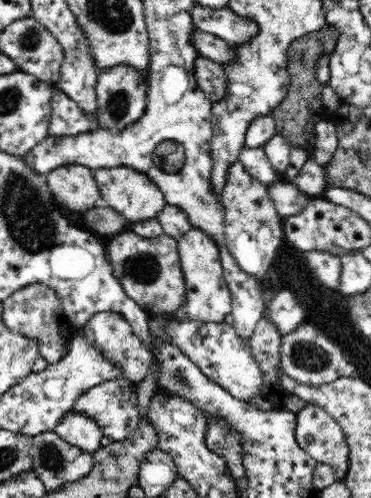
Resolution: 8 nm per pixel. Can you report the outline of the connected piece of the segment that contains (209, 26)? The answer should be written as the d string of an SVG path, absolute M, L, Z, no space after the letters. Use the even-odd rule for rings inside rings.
M195 3L192 21L196 30L216 35L231 45L246 44L258 32L256 23L239 16L229 8L210 9Z

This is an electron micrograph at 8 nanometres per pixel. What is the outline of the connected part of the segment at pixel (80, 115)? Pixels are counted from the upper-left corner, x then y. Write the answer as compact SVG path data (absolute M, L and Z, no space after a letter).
M52 85L51 115L48 123L49 136L76 136L95 128L95 114L84 114L62 89Z

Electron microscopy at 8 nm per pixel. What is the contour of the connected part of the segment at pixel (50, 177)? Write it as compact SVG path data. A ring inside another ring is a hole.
M68 164L46 175L51 196L60 206L83 213L101 205L101 192L89 167Z

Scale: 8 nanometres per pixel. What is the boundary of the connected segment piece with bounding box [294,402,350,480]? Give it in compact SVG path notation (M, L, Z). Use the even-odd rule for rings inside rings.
M311 402L296 413L296 441L317 463L330 465L338 480L348 474L350 449L342 427L321 406Z

